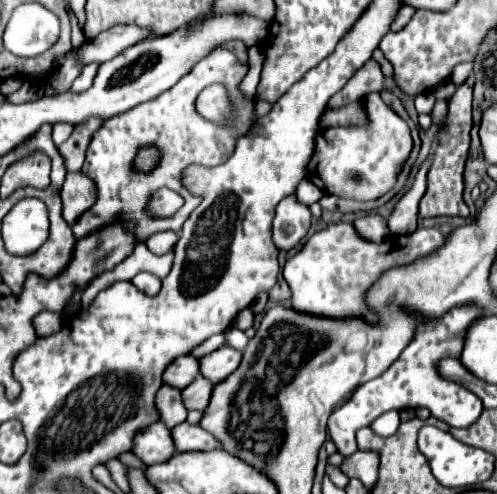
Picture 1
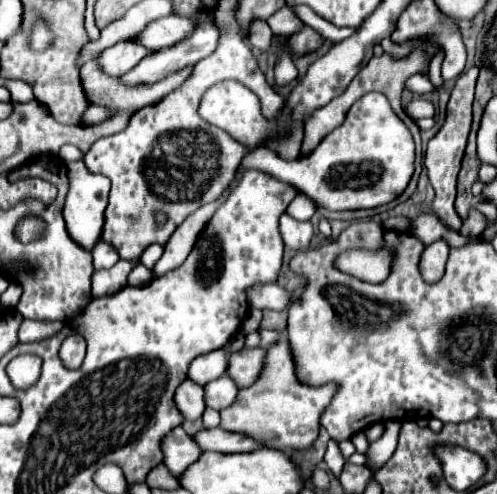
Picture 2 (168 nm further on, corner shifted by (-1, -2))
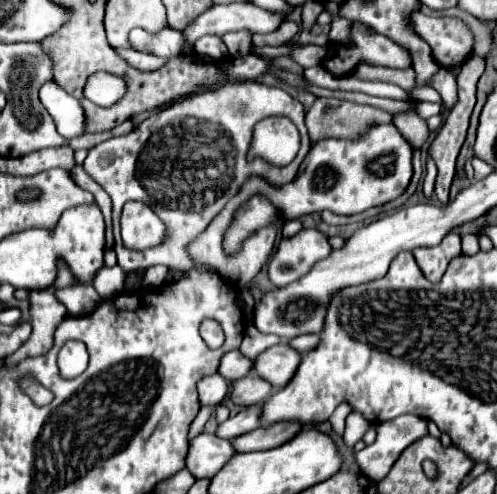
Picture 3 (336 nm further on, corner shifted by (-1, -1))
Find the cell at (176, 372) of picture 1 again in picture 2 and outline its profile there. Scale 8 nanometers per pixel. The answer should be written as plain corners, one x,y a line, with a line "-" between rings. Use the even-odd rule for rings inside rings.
213,350
209,354
195,358
189,368
189,378
197,384
209,384
221,378
227,370
227,358
229,354
225,350

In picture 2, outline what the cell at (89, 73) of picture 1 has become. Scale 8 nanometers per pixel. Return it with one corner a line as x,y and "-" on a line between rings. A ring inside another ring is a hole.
121,40
101,52
101,66
109,76
121,76
125,70
131,70
137,62
141,62
141,58
147,58
149,54
153,54
153,50
133,40

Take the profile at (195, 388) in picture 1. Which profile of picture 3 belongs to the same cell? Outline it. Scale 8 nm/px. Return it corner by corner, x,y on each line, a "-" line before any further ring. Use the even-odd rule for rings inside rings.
249,373
243,379
237,379
231,383
229,387
229,399
235,405
253,405
253,403
263,403
269,395
271,395
271,385
267,381
263,381
261,377

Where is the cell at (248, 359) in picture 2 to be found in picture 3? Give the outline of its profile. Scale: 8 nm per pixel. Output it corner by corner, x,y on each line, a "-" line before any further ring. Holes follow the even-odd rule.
275,345
259,353
257,359
253,359
251,371
257,373
261,379
269,381
275,389
281,389
293,377
299,359
299,353
289,345

